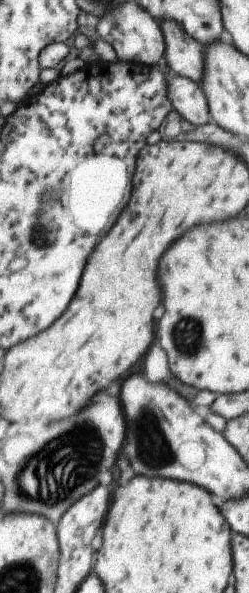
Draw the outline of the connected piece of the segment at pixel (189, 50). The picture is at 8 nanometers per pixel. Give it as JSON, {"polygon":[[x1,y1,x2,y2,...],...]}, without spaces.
{"polygon":[[165,20,160,23,166,43,164,64,169,71,191,79,198,84,204,76,204,47,181,24]]}

